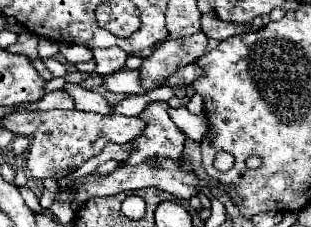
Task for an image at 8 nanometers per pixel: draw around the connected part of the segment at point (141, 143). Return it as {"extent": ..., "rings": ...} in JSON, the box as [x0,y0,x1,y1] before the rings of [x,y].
{"extent":[125,102,185,168],"rings":[[[151,102],[139,114],[139,118],[145,122],[145,130],[141,132],[141,136],[137,136],[131,142],[127,142],[127,144],[131,144],[131,154],[125,160],[125,164],[137,166],[141,162],[149,162],[151,168],[159,168],[159,158],[171,158],[175,162],[181,158],[181,152],[185,148],[185,134],[173,124],[173,120],[171,120],[167,110],[169,110],[167,102]]]}

